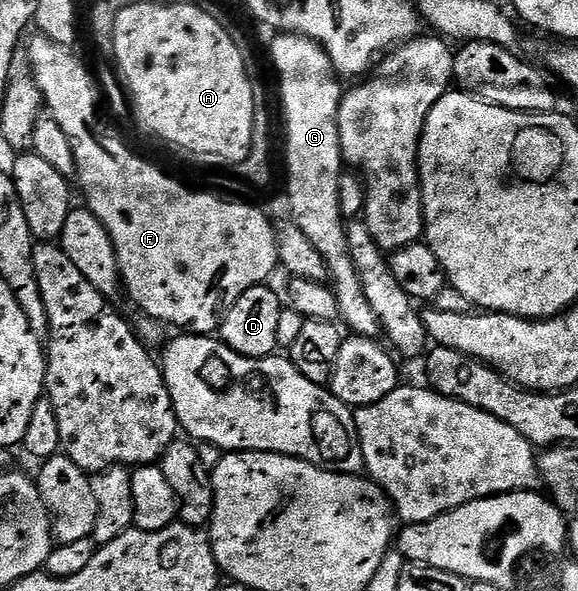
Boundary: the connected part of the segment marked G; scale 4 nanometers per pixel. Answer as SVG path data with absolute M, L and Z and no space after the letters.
M293 32L276 35L276 40L271 44L271 60L279 71L279 96L283 99L283 116L287 119L287 200L291 203L290 219L305 233L305 238L317 246L321 258L327 263L329 286L335 291L337 306L339 307L339 320L357 336L380 335L379 320L373 314L373 307L365 298L362 290L361 279L354 269L353 259L350 257L347 229L341 214L341 206L337 202L337 186L339 177L345 171L345 161L341 142L339 141L339 107L343 101L345 91L341 77L335 71L329 54L316 40L307 36L296 36Z

